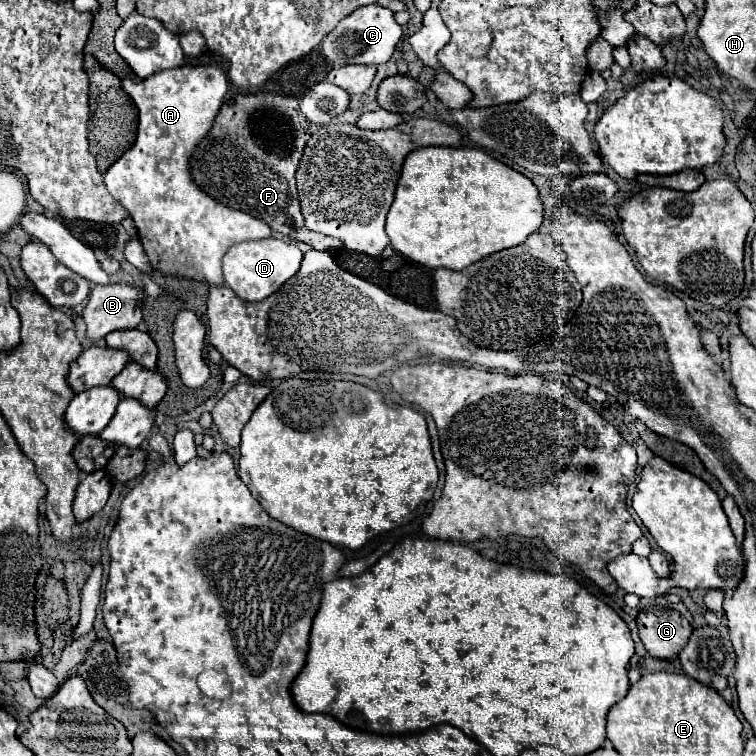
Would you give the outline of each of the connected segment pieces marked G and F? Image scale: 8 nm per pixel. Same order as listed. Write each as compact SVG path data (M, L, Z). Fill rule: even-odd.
M646 607L636 617L640 639L656 659L670 659L684 649L692 627L686 617L670 607Z
M228 91L212 131L192 155L194 181L216 201L264 221L290 239L308 243L318 251L340 249L342 243L338 239L304 227L294 173L308 139L310 129L306 117L300 113L298 99L274 93Z

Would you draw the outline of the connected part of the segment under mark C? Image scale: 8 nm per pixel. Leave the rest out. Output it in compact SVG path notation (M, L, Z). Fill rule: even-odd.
M366 5L366 7L356 9L348 17L344 17L340 25L336 25L334 31L330 31L322 39L320 51L334 67L348 65L348 63L380 65L392 57L400 39L402 39L402 27L396 23L394 13L380 5Z

